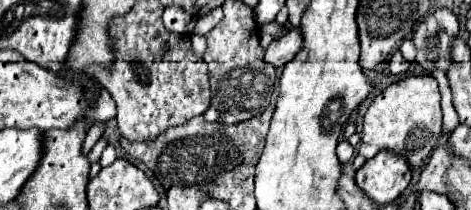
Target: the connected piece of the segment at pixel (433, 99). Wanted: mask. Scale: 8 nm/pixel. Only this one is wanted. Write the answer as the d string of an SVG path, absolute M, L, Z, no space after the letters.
M408 76L400 82L390 84L384 92L380 92L362 120L362 140L358 146L358 154L374 158L380 150L390 150L408 160L408 166L420 168L426 158L432 154L434 146L438 146L442 134L442 110L440 110L440 92L434 76Z

